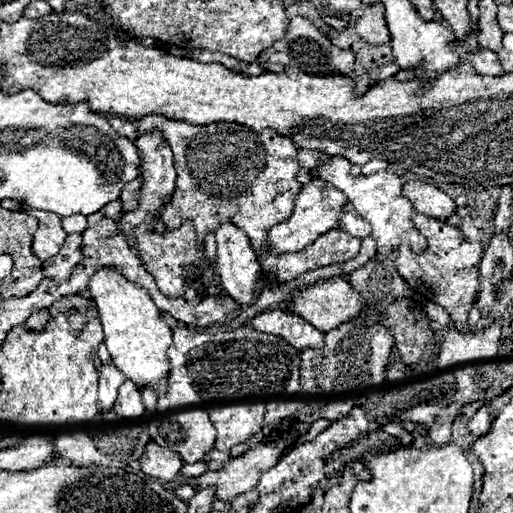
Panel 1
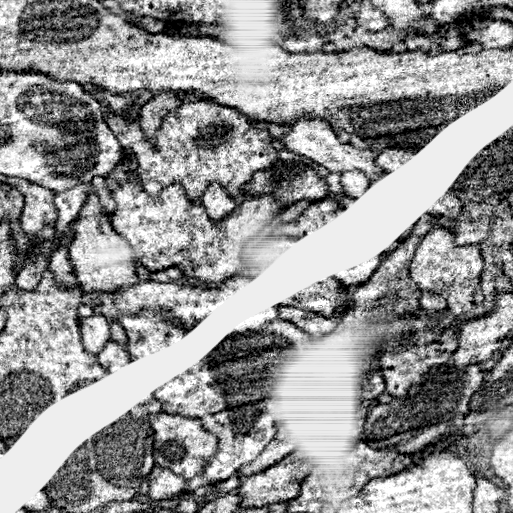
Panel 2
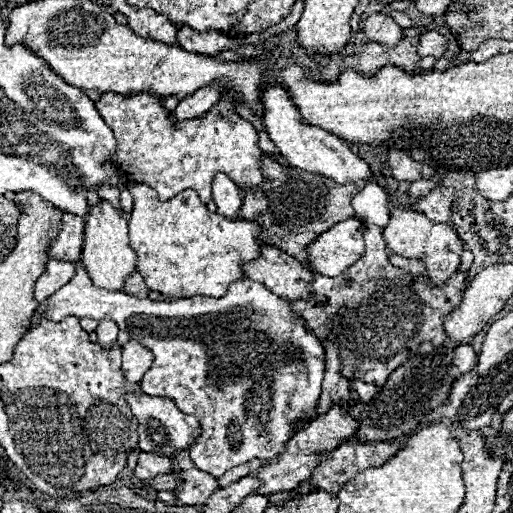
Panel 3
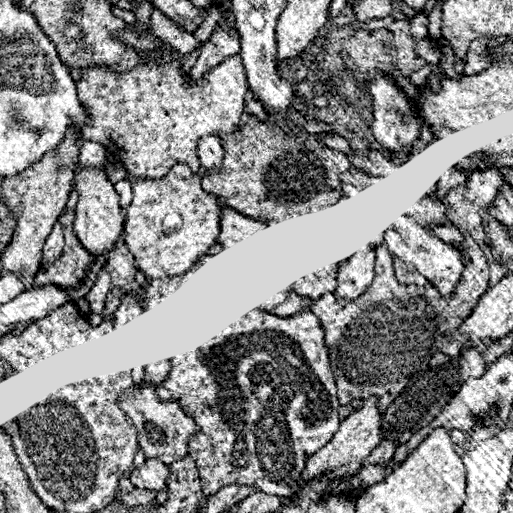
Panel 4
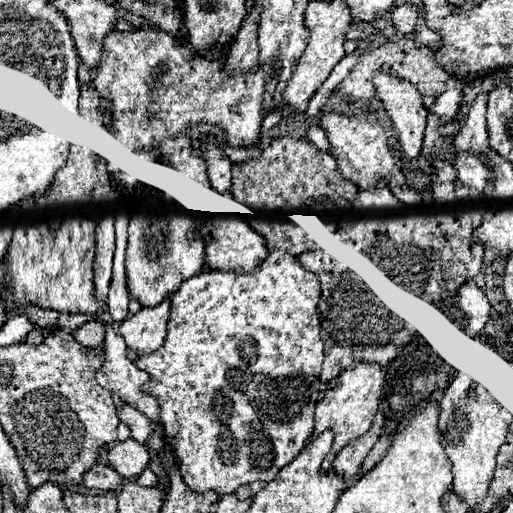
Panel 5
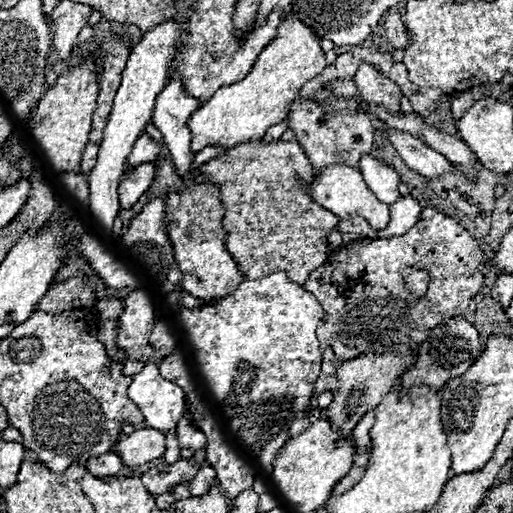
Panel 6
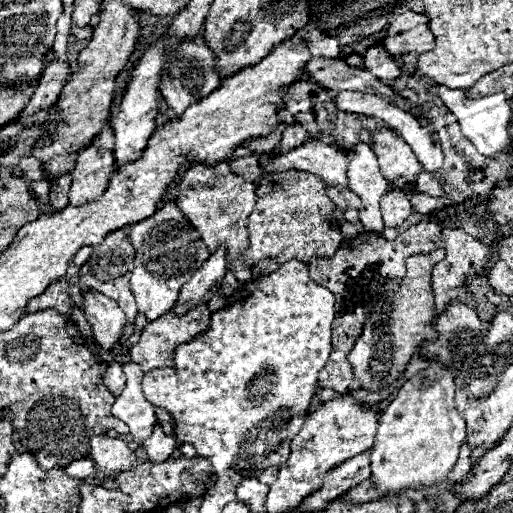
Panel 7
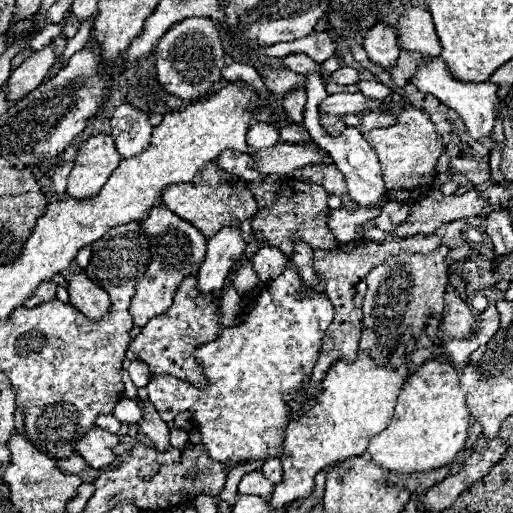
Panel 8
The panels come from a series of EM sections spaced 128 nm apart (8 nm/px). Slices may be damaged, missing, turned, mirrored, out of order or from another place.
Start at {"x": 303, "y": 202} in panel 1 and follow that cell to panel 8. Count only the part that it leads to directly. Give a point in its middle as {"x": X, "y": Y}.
{"x": 177, "y": 250}

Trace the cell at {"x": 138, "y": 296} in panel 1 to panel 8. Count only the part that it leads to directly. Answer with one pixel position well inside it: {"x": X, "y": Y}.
{"x": 97, "y": 159}

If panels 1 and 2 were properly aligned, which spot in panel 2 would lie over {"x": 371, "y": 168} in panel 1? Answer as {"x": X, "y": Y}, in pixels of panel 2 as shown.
{"x": 354, "y": 144}

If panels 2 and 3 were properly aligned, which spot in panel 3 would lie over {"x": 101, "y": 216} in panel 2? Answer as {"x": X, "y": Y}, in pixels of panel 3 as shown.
{"x": 115, "y": 233}

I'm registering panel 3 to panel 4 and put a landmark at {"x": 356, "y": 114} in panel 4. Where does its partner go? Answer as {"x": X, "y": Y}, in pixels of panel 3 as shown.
{"x": 366, "y": 136}

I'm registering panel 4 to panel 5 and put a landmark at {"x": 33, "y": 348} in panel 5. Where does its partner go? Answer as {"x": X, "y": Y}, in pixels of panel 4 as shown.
{"x": 37, "y": 329}

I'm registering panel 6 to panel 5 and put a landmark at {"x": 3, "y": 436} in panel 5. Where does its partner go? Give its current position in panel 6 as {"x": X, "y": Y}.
{"x": 20, "y": 430}

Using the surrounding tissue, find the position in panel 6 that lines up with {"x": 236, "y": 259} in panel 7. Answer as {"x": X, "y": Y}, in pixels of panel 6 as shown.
{"x": 212, "y": 277}

